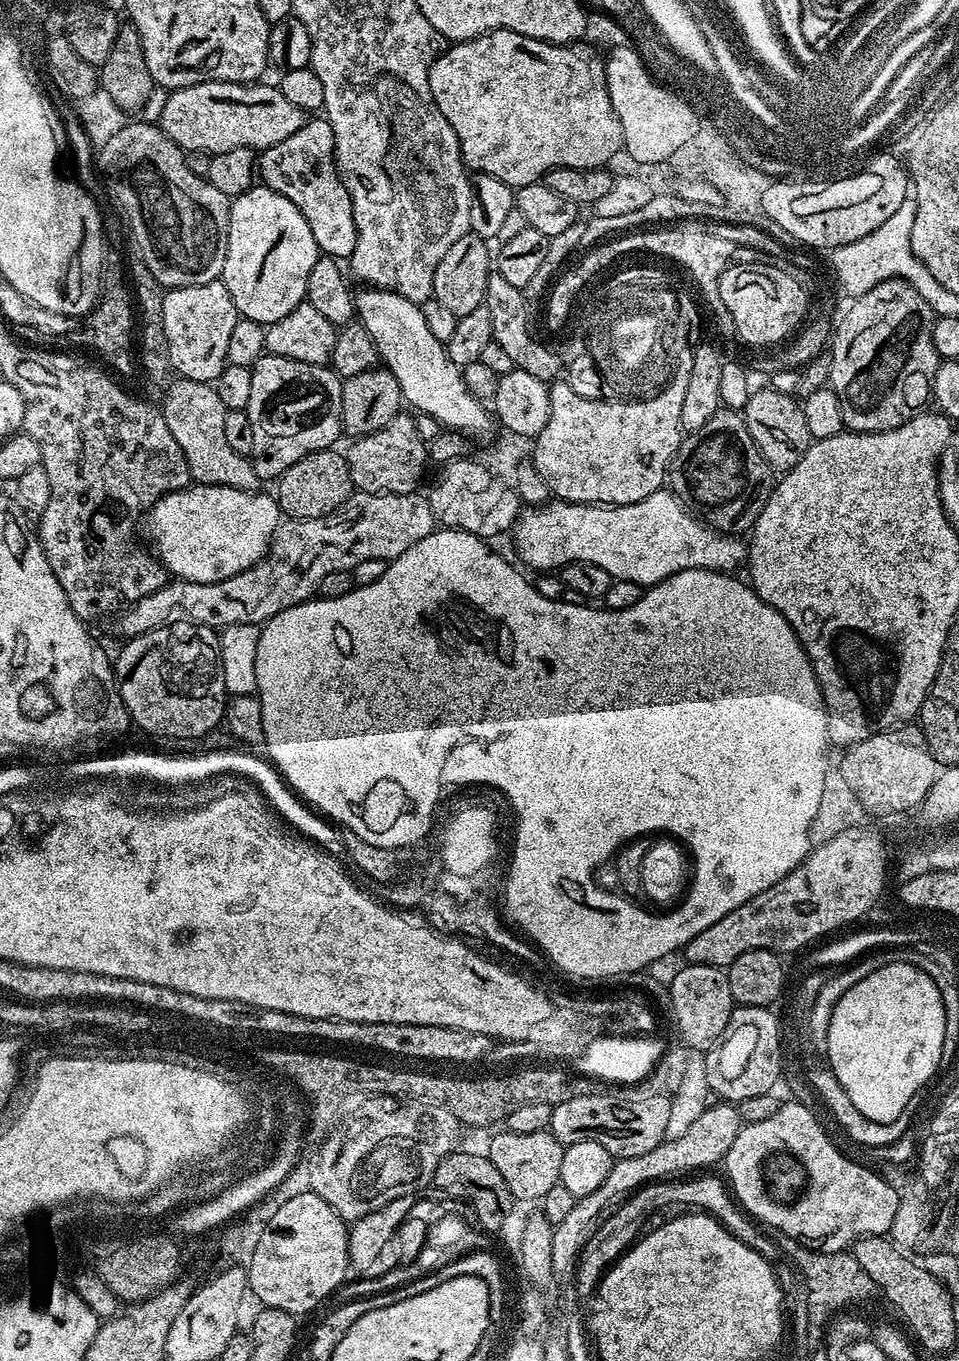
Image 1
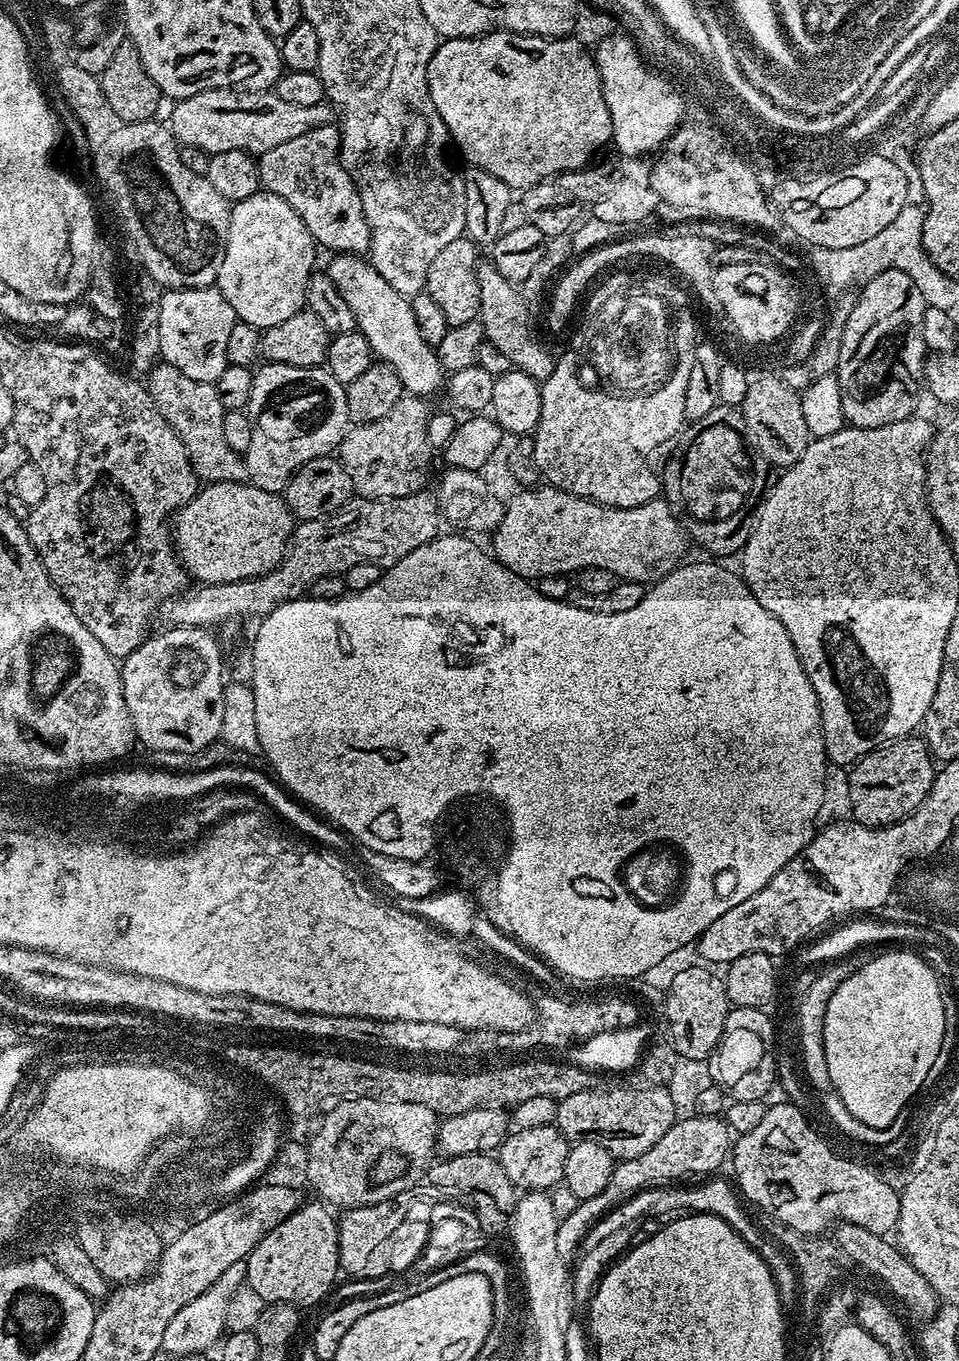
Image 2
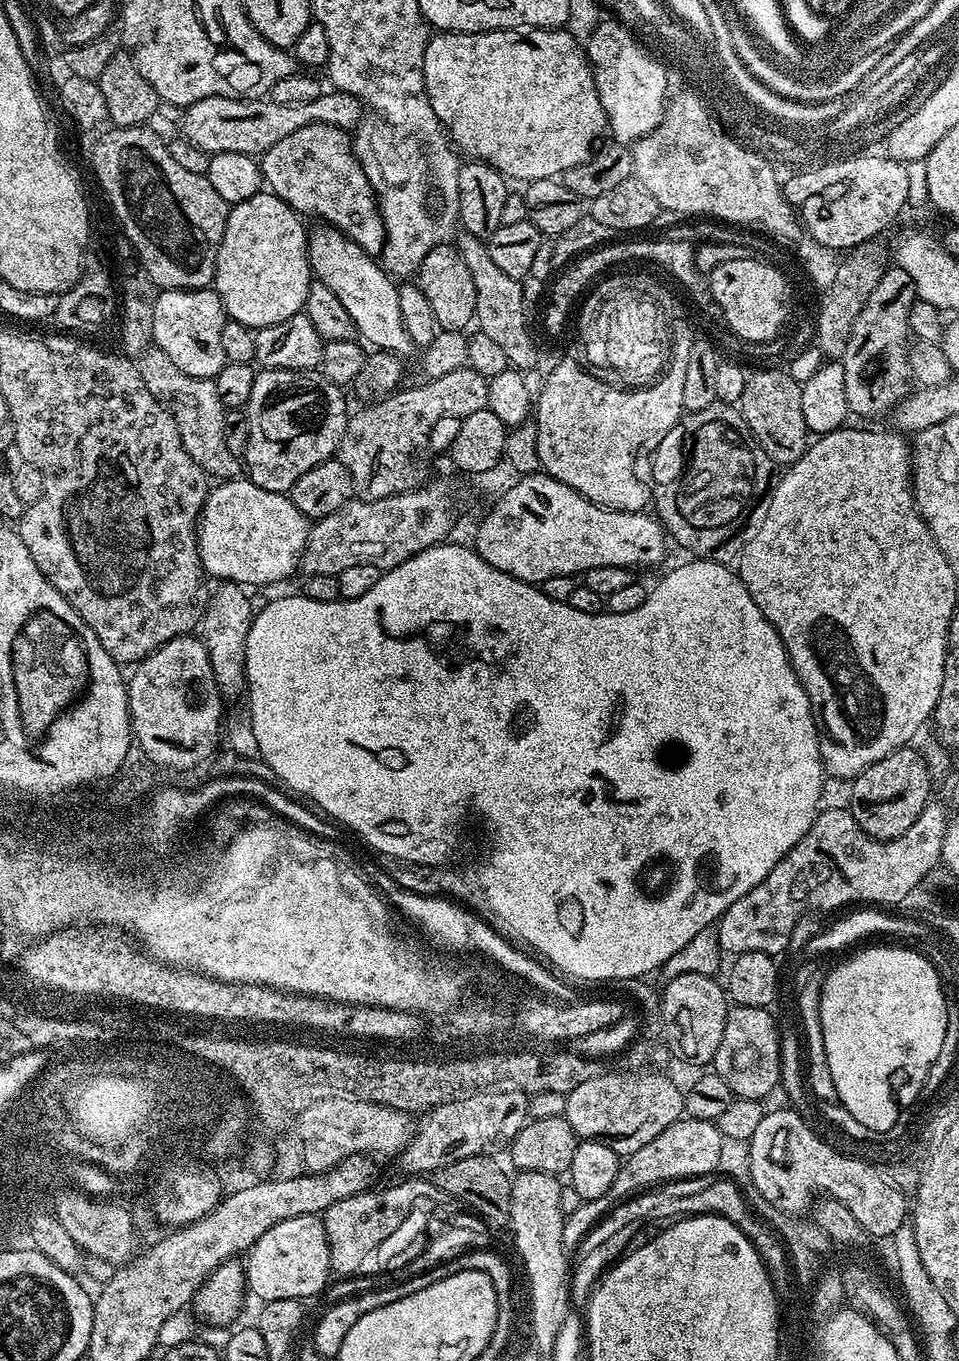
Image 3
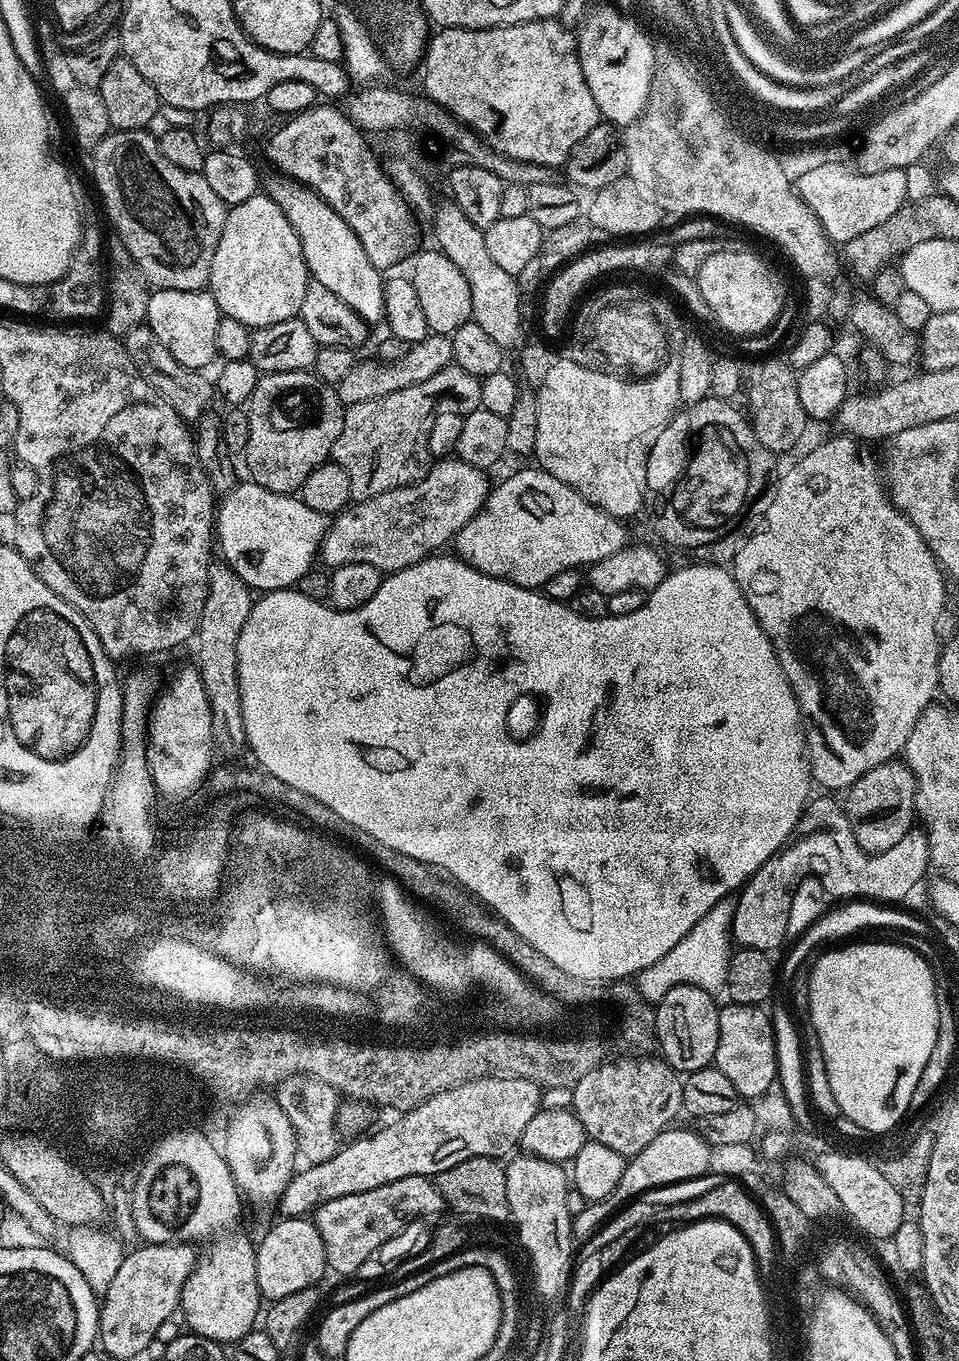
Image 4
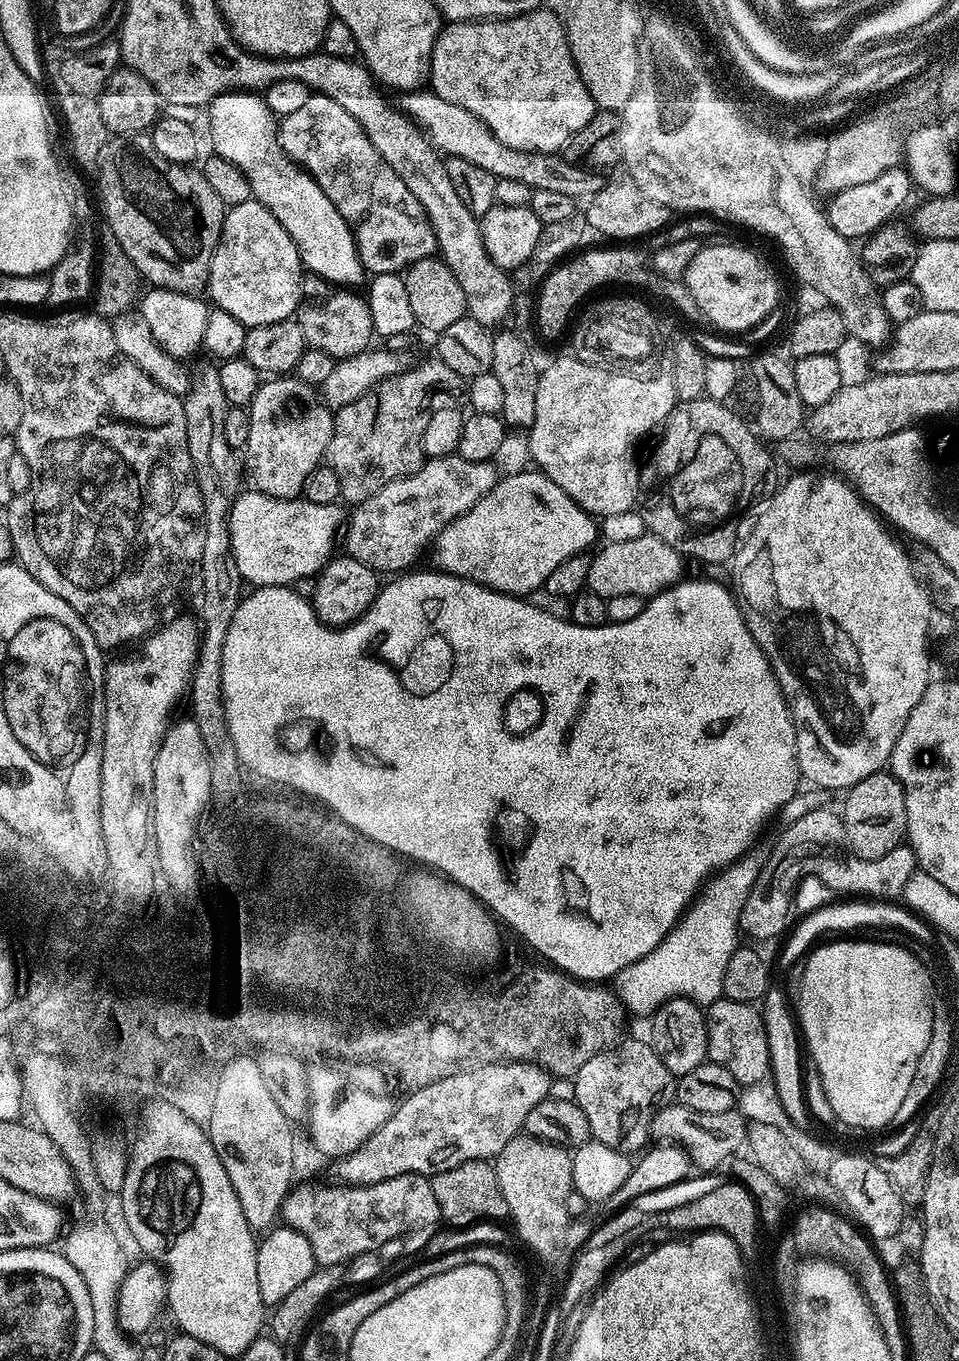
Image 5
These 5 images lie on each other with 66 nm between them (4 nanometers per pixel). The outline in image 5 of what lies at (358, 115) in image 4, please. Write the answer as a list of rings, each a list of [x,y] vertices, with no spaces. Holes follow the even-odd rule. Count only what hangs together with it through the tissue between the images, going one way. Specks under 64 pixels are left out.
[[[404,90],[397,96],[400,97],[394,100],[395,107],[427,136],[437,152],[445,157],[453,156],[462,158],[466,162],[474,162],[474,166],[494,174],[497,180],[511,178],[513,182],[522,182],[533,190],[555,190],[577,198],[591,197],[606,183],[605,177],[600,177],[603,175],[585,170],[579,163],[569,162],[563,155],[514,150],[514,146],[506,146],[506,142],[498,142],[498,138],[494,138],[486,122],[470,114],[470,110],[462,106],[454,106],[454,102],[446,102],[446,98],[442,98],[436,92]]]

